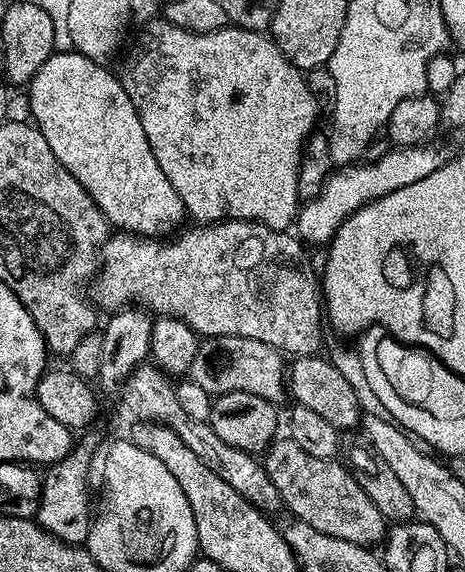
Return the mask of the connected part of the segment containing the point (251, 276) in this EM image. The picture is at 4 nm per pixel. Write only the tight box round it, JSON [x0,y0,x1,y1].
[91,220,323,357]

